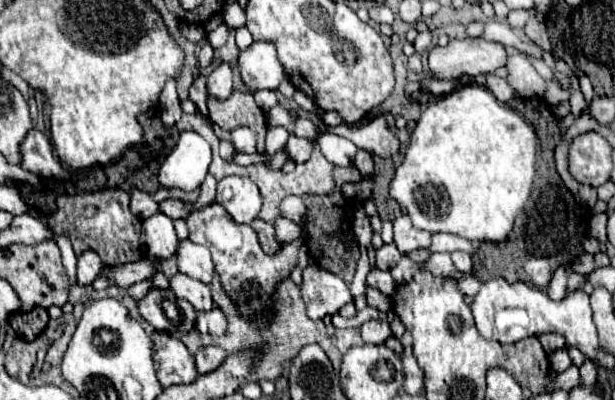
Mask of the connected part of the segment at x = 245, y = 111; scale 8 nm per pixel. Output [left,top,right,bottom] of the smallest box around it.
[207,91,267,149]

